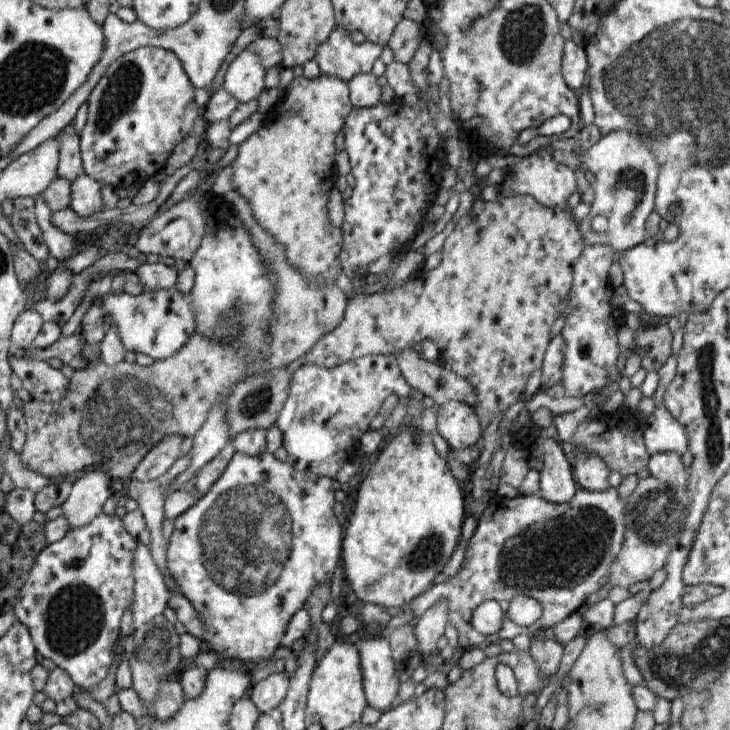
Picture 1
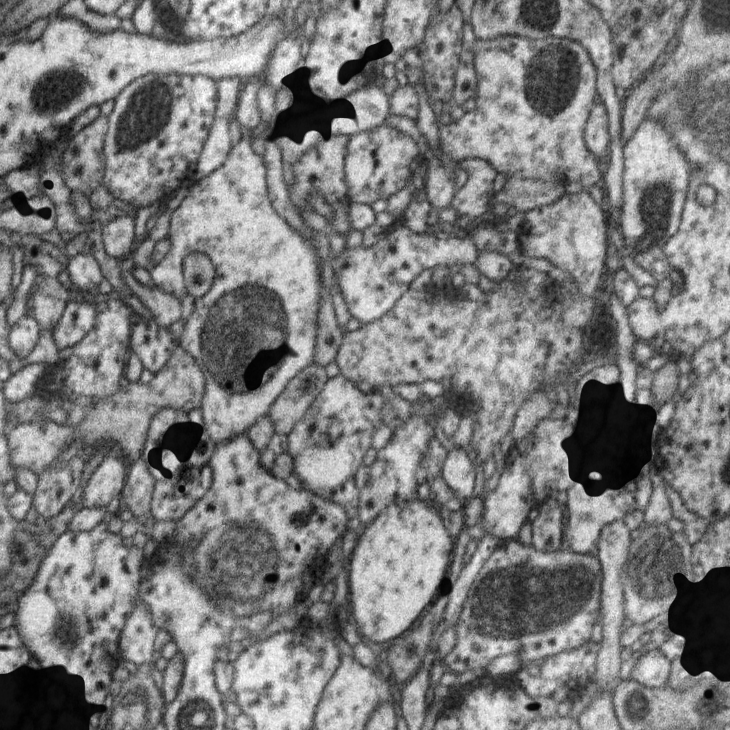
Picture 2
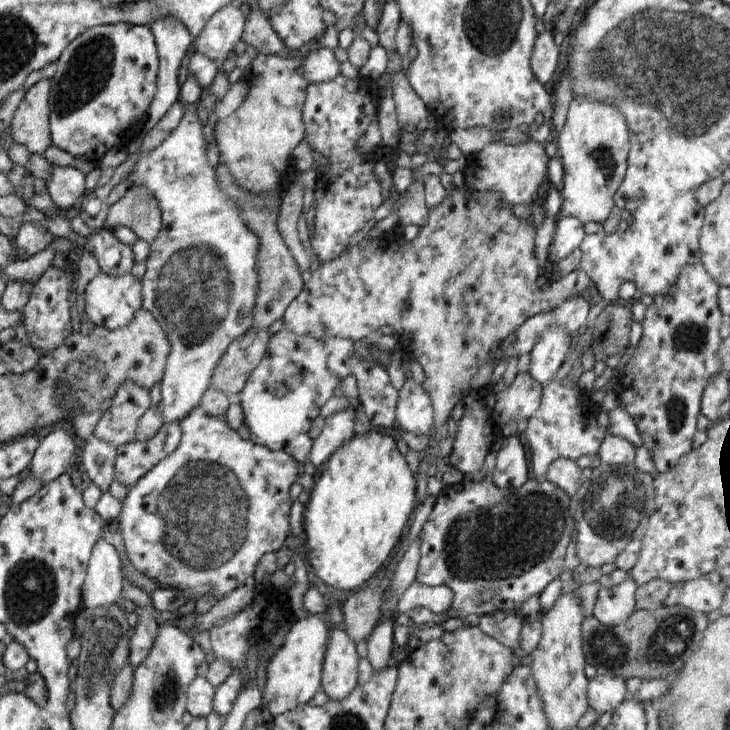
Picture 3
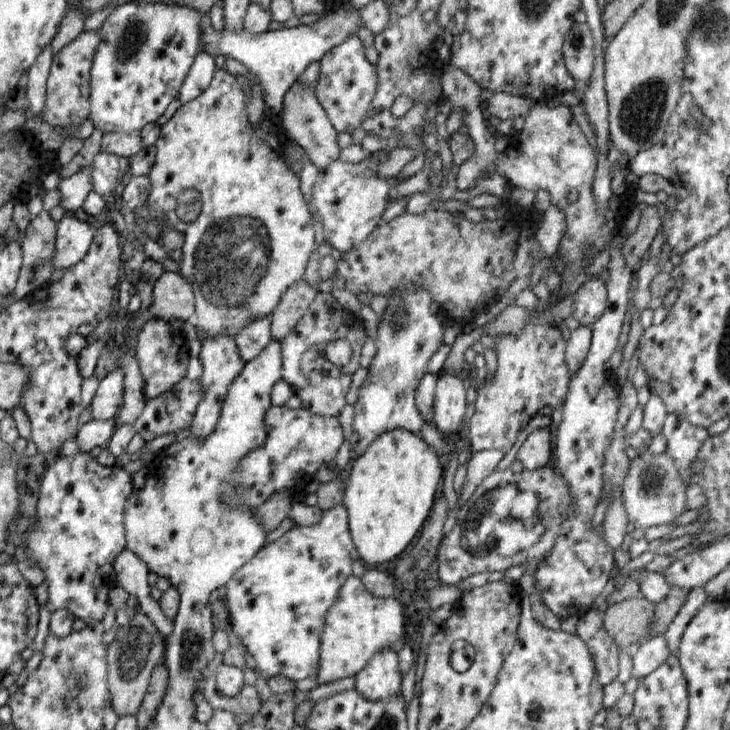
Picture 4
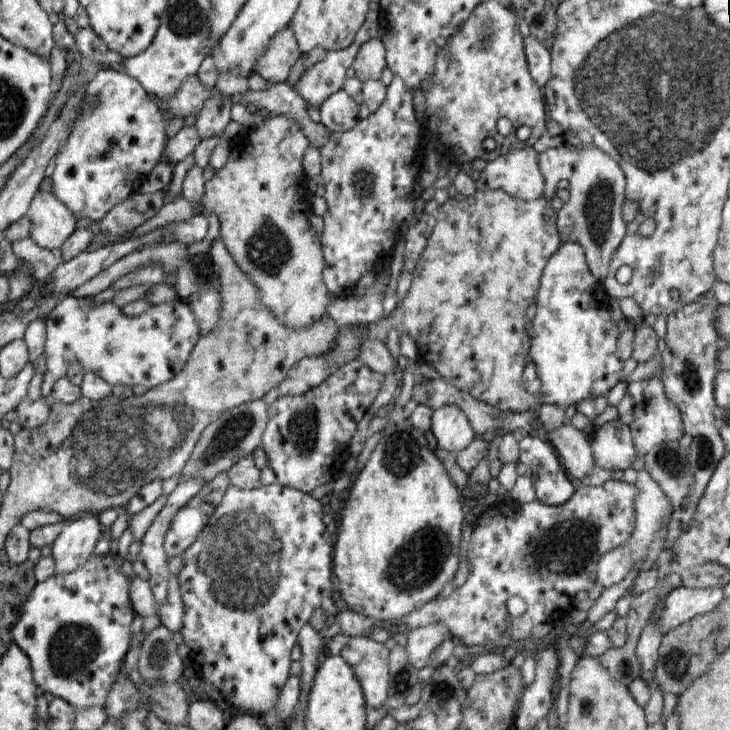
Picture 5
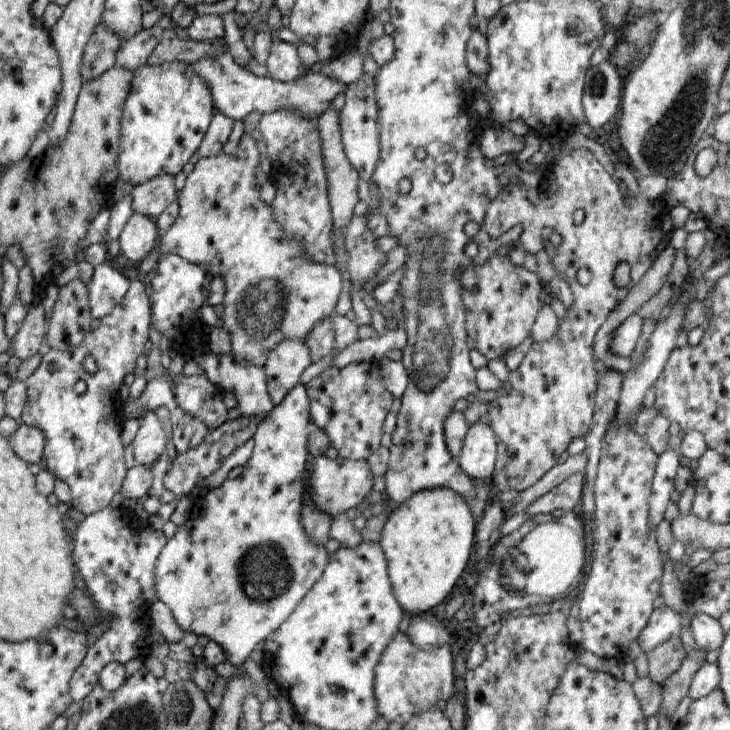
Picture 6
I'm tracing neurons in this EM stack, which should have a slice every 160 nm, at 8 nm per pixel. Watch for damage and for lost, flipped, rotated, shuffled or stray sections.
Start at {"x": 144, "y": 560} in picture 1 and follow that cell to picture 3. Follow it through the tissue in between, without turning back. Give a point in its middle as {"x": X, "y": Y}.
{"x": 102, "y": 585}

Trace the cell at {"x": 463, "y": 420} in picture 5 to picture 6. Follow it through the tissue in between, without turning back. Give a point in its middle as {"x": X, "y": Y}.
{"x": 478, "y": 459}

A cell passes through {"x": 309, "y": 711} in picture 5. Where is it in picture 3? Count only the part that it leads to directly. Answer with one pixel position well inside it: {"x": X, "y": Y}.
{"x": 294, "y": 677}

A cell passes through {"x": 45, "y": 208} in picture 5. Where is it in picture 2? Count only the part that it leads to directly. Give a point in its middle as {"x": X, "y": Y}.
{"x": 118, "y": 234}

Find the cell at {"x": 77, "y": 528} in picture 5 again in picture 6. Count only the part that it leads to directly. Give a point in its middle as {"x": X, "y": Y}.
{"x": 150, "y": 444}

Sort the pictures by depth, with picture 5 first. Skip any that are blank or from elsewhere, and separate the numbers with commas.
5, 1, 3, 2, 4, 6

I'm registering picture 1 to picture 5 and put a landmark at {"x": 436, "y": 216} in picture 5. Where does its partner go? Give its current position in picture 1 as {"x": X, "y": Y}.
{"x": 454, "y": 209}

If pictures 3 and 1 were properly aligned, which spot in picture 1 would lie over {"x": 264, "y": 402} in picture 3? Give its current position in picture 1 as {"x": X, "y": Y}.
{"x": 312, "y": 424}

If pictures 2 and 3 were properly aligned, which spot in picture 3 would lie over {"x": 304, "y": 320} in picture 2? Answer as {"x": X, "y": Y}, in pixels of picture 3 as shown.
{"x": 262, "y": 270}

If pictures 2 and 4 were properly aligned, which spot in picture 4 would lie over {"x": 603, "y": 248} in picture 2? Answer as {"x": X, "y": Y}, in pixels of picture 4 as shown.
{"x": 582, "y": 163}

